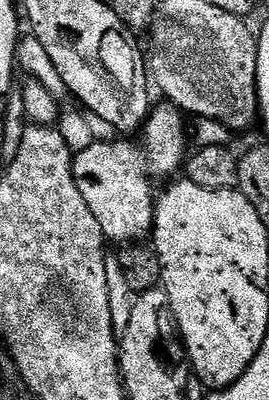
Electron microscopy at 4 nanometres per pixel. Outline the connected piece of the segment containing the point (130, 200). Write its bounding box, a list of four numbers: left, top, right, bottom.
[74,104,188,244]

